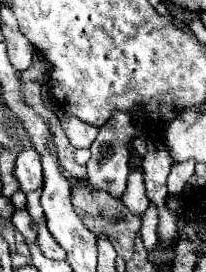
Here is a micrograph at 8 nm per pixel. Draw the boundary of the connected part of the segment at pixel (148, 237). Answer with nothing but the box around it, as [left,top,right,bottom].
[142,207,158,253]

